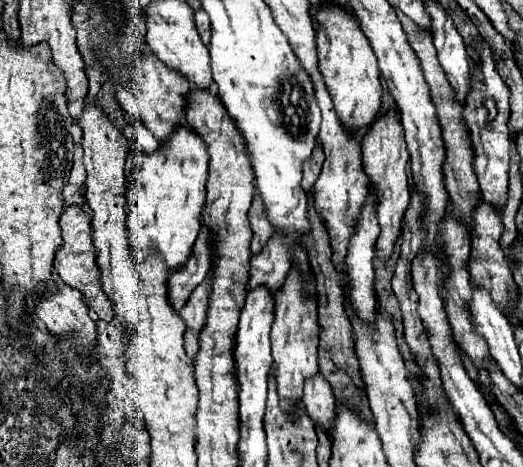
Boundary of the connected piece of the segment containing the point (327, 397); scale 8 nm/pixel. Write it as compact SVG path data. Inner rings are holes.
M316 372L304 384L304 406L310 412L314 424L320 424L326 432L330 432L330 424L334 420L334 392L322 372Z

